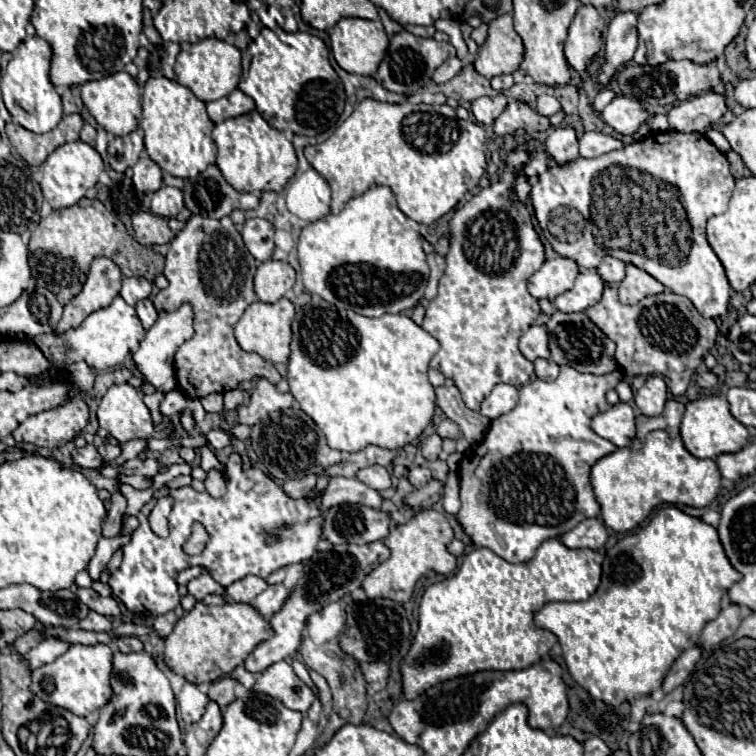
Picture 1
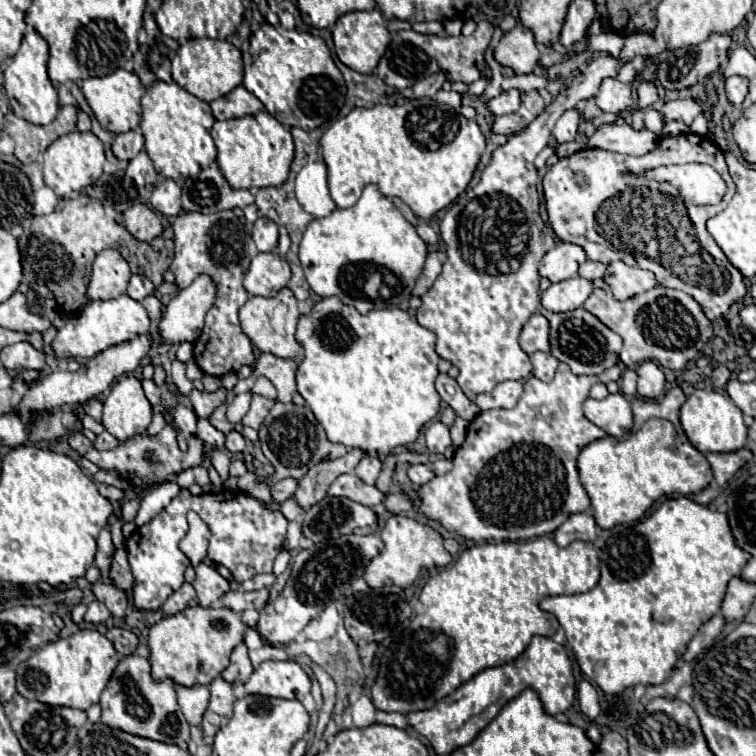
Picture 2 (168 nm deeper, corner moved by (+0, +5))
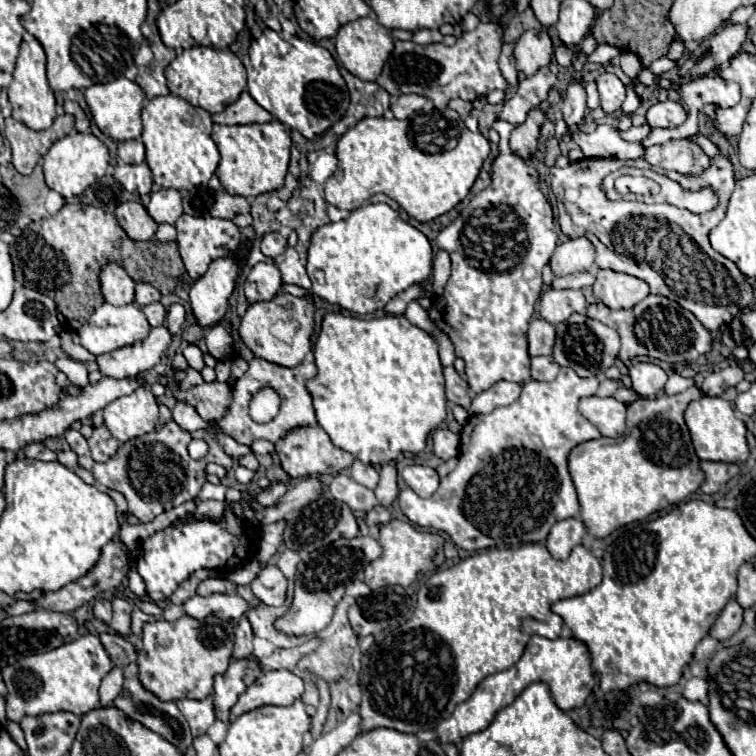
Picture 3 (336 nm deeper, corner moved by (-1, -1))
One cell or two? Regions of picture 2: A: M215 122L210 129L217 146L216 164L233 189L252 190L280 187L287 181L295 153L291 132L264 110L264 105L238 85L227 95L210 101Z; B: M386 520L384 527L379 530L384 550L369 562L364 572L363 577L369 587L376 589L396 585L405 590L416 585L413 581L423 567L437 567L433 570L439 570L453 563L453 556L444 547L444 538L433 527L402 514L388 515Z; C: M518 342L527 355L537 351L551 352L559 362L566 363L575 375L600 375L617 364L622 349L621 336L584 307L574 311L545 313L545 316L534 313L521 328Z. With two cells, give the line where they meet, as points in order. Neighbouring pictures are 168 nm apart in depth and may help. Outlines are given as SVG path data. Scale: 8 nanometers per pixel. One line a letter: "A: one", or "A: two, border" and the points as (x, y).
A: two, border (263, 110), (240, 117), (216, 120)
B: one
C: two, border (544, 316), (549, 325), (548, 342), (550, 351)

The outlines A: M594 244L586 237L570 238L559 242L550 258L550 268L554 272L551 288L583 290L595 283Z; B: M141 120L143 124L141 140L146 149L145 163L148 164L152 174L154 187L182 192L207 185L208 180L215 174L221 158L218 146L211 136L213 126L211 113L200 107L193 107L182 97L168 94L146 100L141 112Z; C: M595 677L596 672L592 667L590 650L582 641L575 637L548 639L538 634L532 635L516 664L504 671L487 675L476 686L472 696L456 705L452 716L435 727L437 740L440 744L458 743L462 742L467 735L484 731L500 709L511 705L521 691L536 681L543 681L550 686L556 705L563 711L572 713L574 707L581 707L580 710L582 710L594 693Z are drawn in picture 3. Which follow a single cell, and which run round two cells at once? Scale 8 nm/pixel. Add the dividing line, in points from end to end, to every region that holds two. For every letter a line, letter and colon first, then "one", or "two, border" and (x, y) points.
A: two, border (593, 271), (578, 271), (555, 276)
B: one
C: one

